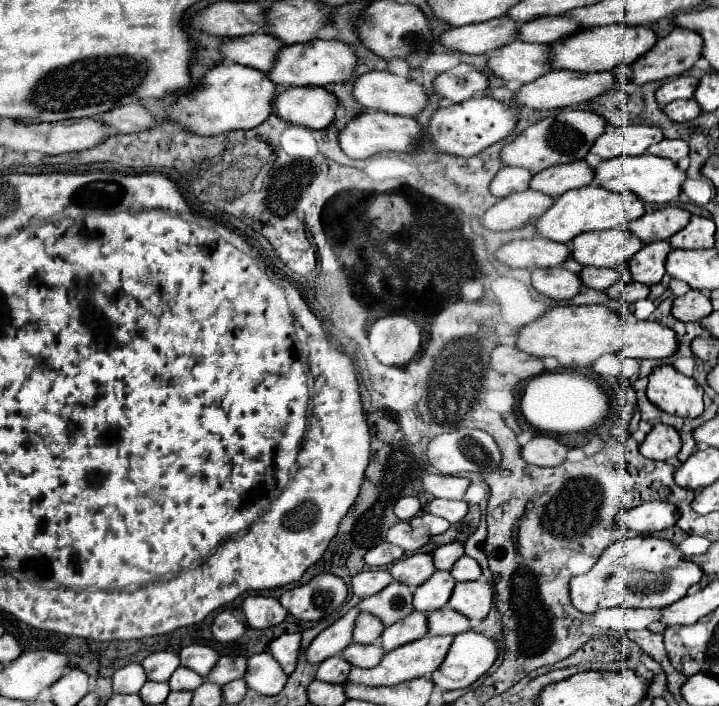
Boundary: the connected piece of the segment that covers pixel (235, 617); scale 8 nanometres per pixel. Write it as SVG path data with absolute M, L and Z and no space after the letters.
M227 608L223 612L219 612L213 620L213 636L219 642L235 642L239 640L245 630L247 630L247 622L245 622L245 614L241 608Z

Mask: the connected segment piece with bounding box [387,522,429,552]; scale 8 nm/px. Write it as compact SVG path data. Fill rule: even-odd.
M399 522L393 528L389 528L387 532L387 542L403 548L405 552L415 552L421 546L425 546L429 542L429 536L421 536L421 538L413 538L411 536L411 526L409 522Z

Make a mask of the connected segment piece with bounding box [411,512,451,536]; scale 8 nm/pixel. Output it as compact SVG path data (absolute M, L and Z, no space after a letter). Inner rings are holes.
M425 512L425 514L415 516L415 518L411 520L411 526L413 526L413 528L425 526L425 528L429 530L429 534L435 536L435 534L443 534L443 532L447 532L451 524L449 524L447 520L443 520L443 518L439 518L439 516L433 516L433 514Z

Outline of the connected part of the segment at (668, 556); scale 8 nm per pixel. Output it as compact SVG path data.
M653 536L623 538L611 544L597 564L581 576L569 582L569 596L579 612L593 614L601 608L663 608L685 596L689 588L699 586L703 570L697 564L685 560L681 552L669 540Z

